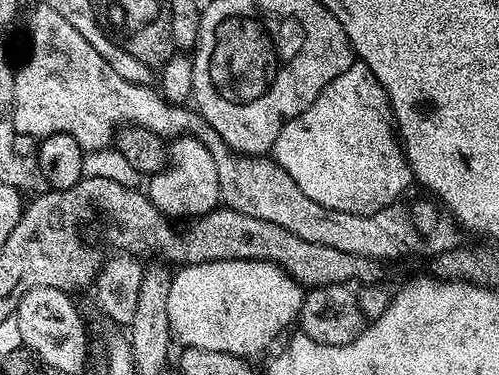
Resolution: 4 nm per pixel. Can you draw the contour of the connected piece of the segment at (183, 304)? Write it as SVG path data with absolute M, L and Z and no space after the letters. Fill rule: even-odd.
M222 259L186 264L170 281L169 321L182 346L251 359L298 320L304 288L287 271L263 259Z

